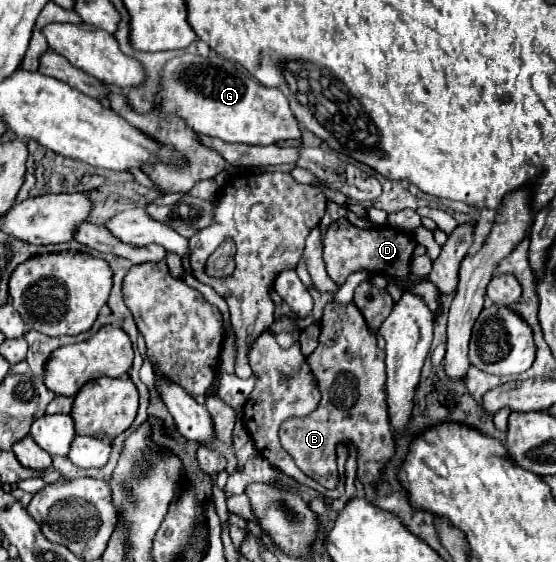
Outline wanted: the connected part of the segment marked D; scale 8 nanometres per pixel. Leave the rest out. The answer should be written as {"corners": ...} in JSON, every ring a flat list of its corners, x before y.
{"corners":[[340,218,330,224,326,238,324,238,324,262,326,262,328,276,338,286,342,286,354,270,362,270,362,268,380,272,380,274,388,274,388,276,406,278,410,274,410,260,412,260,412,252,416,248,414,240,416,238,410,232,402,232,402,230,388,228,388,226,360,230,360,228,352,226,346,218]]}

